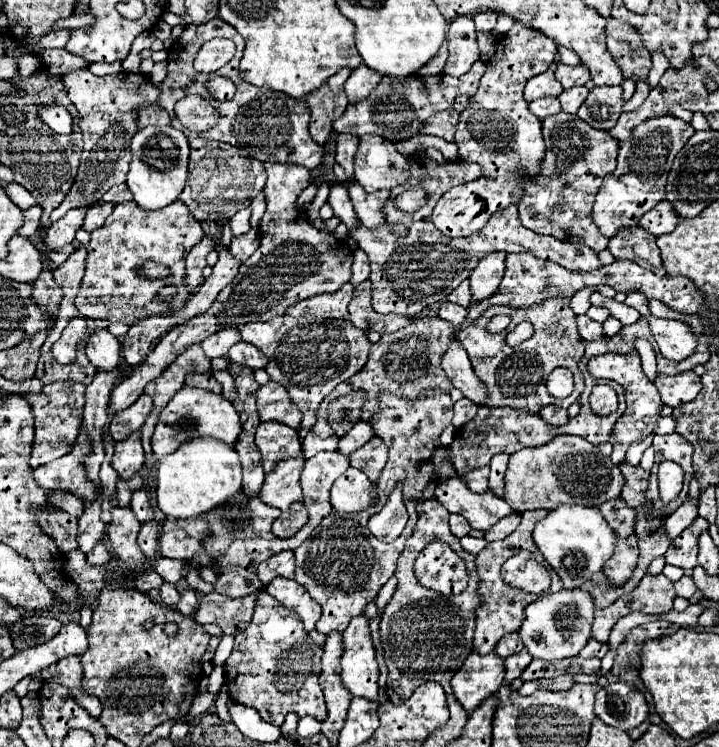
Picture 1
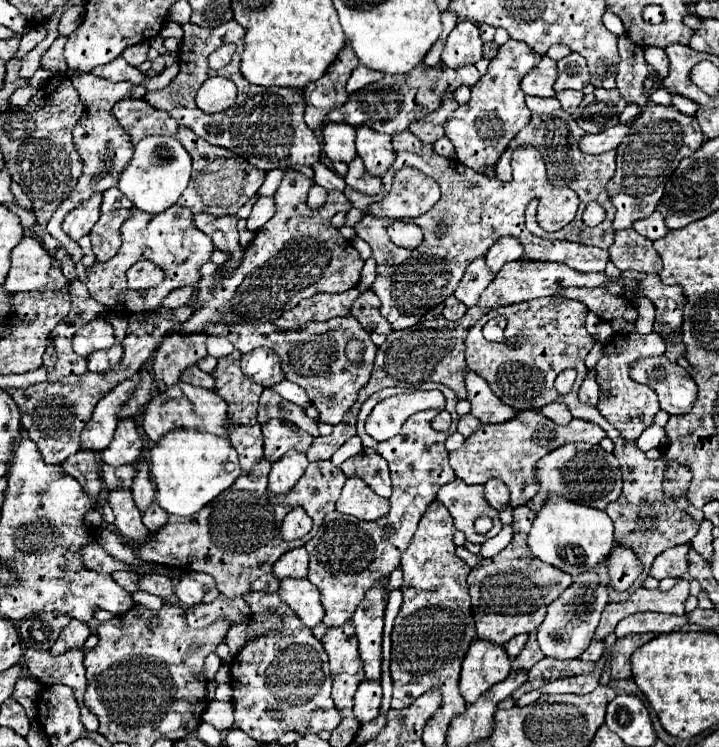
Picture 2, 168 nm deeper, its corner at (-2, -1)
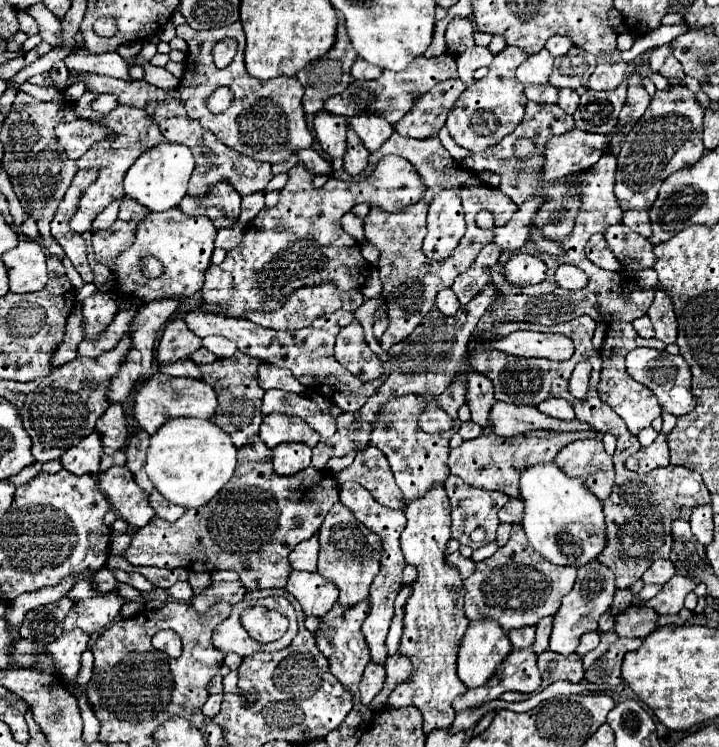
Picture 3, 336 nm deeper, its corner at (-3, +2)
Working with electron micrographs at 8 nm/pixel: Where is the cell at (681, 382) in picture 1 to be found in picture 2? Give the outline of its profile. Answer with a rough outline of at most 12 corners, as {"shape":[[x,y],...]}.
{"shape":[[665,356],[633,364],[667,414],[691,412],[697,384]]}

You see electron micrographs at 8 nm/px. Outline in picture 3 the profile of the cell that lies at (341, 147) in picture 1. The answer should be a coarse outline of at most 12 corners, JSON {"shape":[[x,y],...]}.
{"shape":[[320,111],[314,131],[330,157],[346,153],[346,117]]}

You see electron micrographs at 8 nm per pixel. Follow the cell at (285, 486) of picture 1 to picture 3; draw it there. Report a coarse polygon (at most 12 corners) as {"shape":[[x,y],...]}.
{"shape":[[298,441],[274,447],[276,473],[292,475],[310,465],[312,449]]}

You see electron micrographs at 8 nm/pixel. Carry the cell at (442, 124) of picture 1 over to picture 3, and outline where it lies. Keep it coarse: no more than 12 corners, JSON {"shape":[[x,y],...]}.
{"shape":[[458,77],[424,93],[394,125],[424,139],[438,133],[466,83]]}

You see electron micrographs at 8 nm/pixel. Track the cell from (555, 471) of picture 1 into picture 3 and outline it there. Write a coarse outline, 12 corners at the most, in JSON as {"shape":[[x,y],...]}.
{"shape":[[600,439],[574,441],[554,461],[584,477],[600,501],[610,497],[614,463]]}

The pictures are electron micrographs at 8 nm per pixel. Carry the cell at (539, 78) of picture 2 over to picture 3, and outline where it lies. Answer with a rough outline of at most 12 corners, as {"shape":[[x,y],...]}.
{"shape":[[542,49],[516,71],[524,85],[544,85],[552,55]]}

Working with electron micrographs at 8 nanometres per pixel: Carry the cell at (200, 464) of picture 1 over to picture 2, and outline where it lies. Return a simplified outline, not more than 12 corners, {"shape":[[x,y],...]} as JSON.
{"shape":[[175,430],[151,450],[159,506],[191,516],[241,474],[227,438]]}

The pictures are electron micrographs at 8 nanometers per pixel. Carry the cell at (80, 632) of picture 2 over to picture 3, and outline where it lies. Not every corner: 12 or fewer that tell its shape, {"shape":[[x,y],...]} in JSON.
{"shape":[[114,593],[78,601],[64,631],[94,635],[120,613],[126,599]]}

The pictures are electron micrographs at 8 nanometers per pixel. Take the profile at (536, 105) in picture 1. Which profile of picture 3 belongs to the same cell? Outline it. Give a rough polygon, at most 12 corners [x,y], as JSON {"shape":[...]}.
{"shape":[[528,85],[524,89],[530,101],[556,103],[558,87]]}

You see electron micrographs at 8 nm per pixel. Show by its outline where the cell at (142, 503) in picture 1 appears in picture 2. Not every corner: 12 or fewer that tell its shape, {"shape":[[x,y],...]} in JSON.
{"shape":[[137,464],[131,492],[137,508],[145,512],[155,500],[147,464]]}

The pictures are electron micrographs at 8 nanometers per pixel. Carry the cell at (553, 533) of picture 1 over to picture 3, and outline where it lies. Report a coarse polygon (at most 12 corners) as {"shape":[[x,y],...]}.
{"shape":[[554,461],[520,473],[522,527],[556,565],[606,547],[602,501]]}

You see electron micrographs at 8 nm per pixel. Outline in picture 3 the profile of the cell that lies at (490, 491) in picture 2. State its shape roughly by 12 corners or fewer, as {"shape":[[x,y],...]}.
{"shape":[[510,499],[498,513],[502,523],[520,525],[524,503]]}

